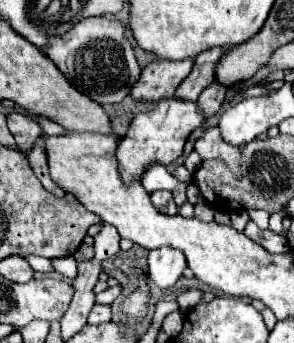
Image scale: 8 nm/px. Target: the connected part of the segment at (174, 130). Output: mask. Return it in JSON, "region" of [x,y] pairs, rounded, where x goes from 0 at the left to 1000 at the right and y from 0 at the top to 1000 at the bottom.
{"region":[[[554,289],[507,335],[466,335],[439,370],[439,388],[405,411],[398,429],[398,475],[418,534],[439,539],[446,528],[473,528],[520,475],[561,487],[582,481],[602,458],[616,458],[643,388],[684,370],[684,359],[690,335],[677,335],[663,300],[602,300],[595,289]]]}

